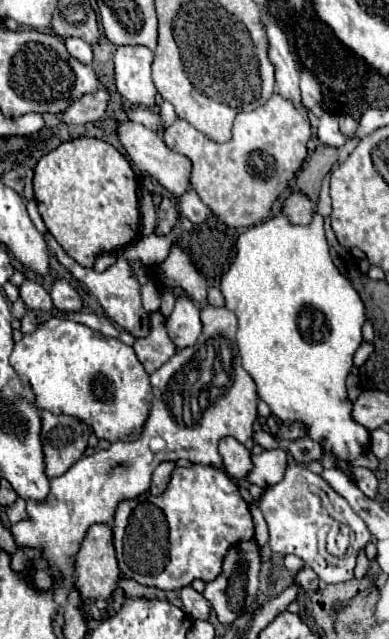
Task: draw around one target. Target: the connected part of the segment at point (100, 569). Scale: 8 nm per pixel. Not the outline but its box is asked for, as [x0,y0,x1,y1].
[74,523,120,619]

